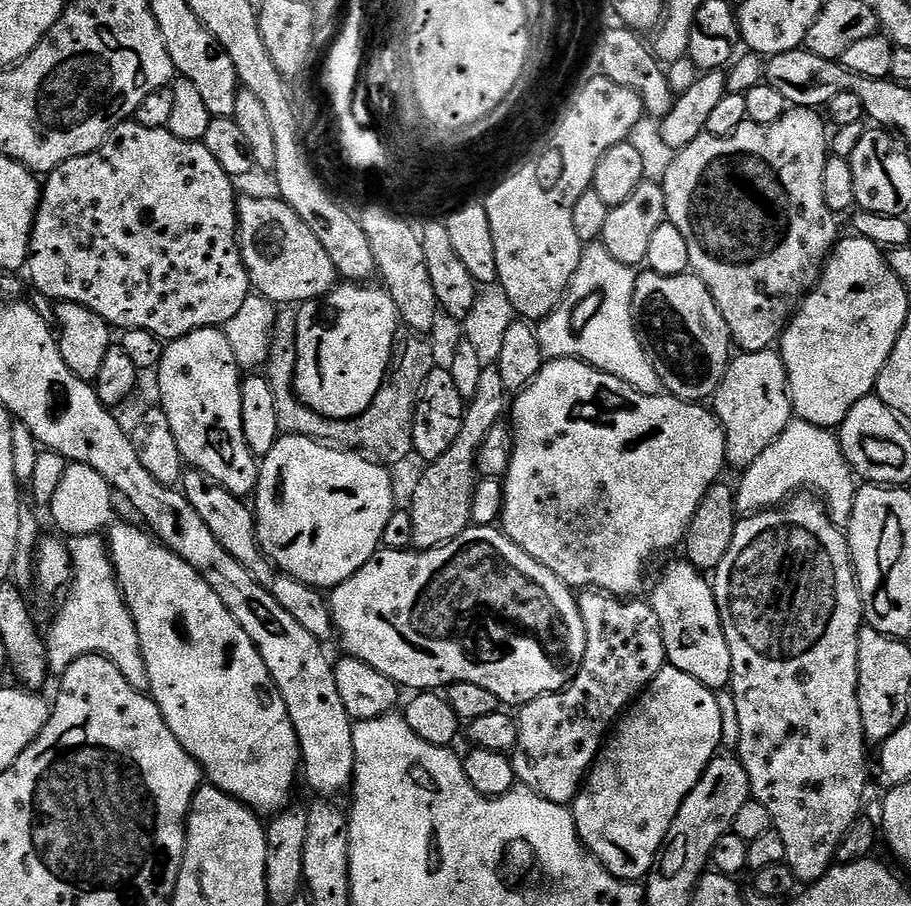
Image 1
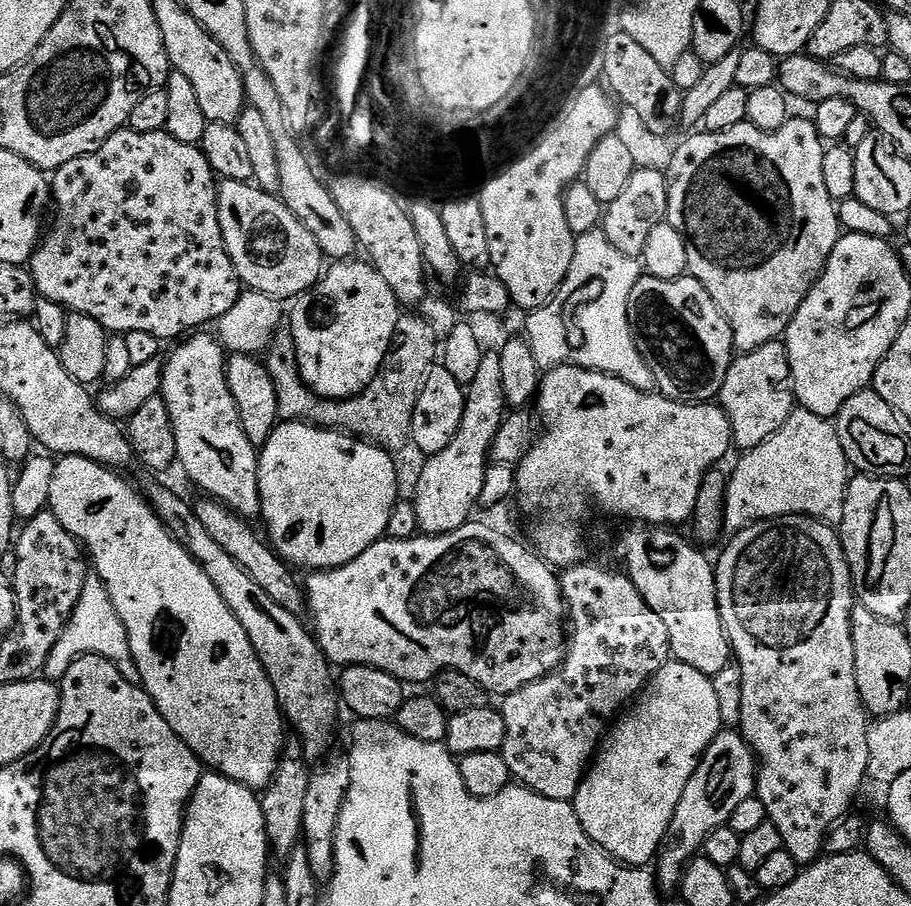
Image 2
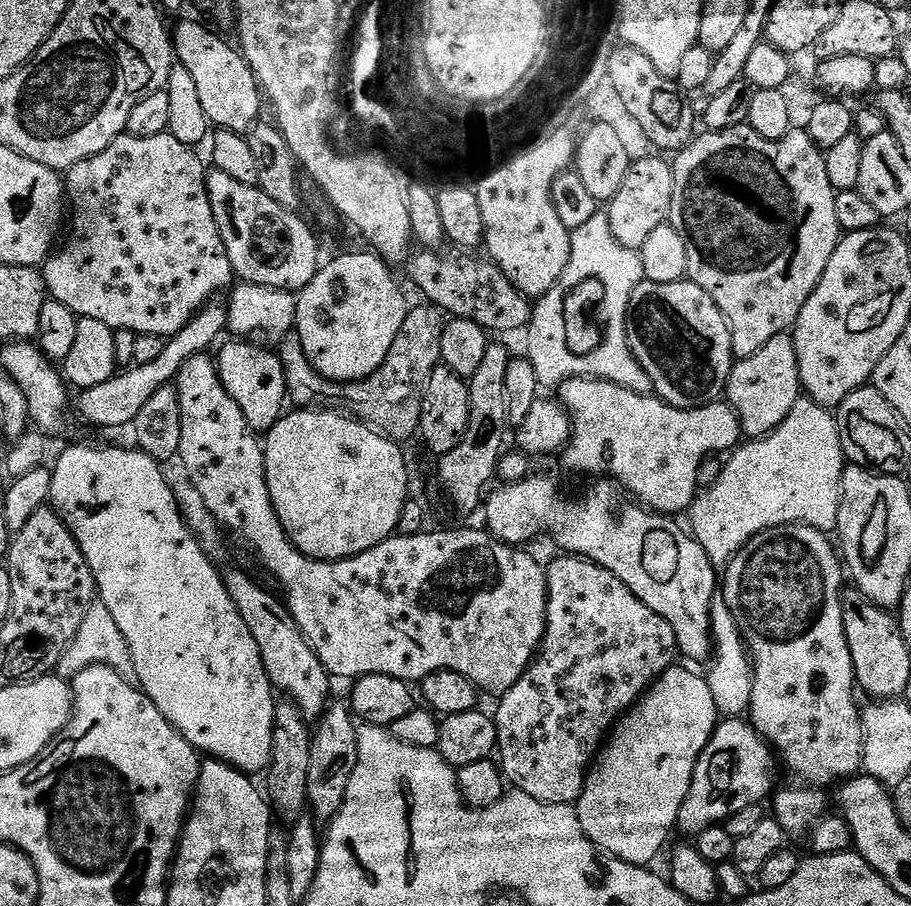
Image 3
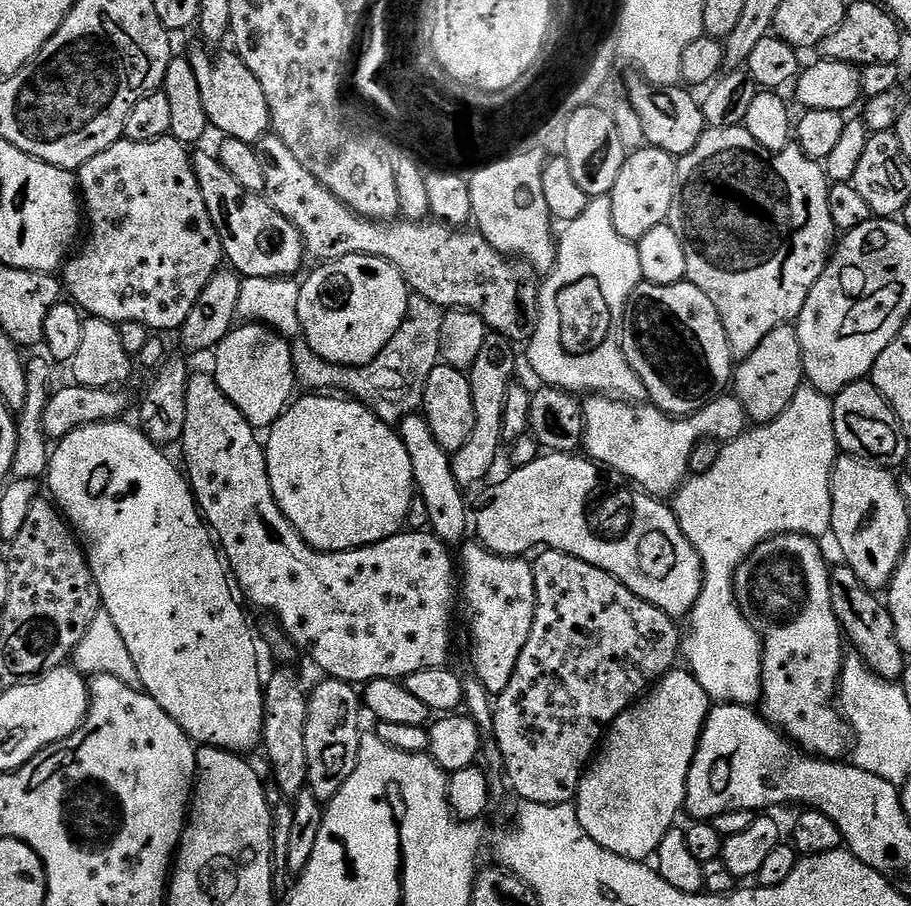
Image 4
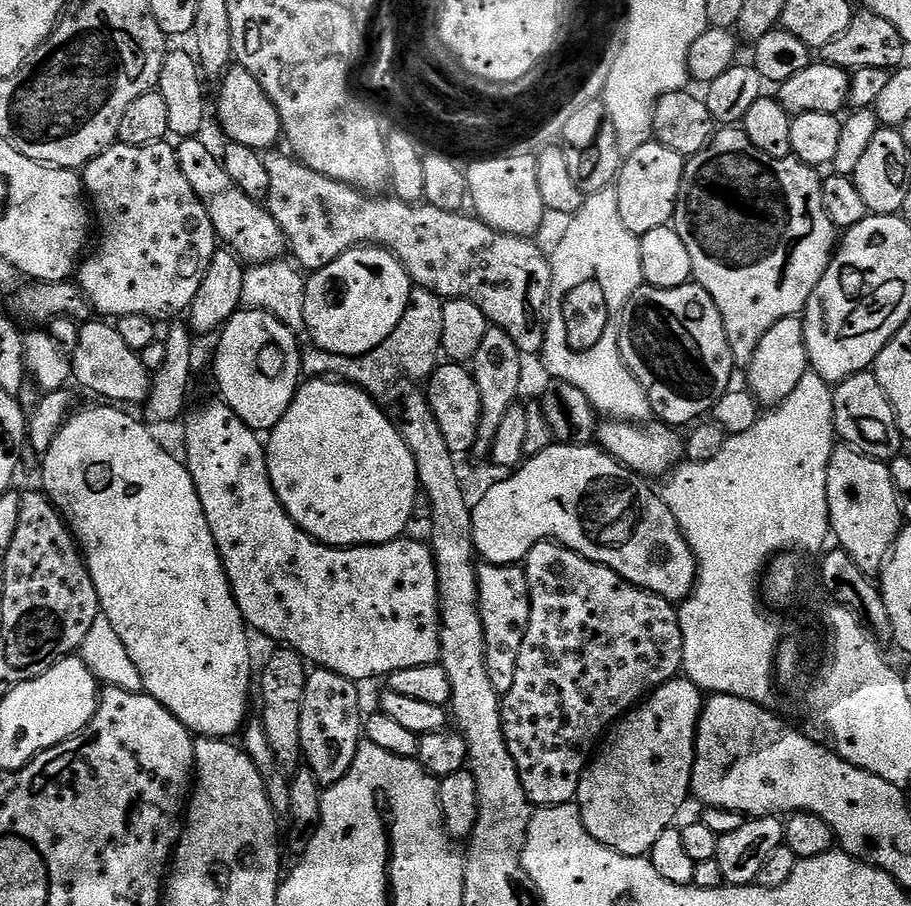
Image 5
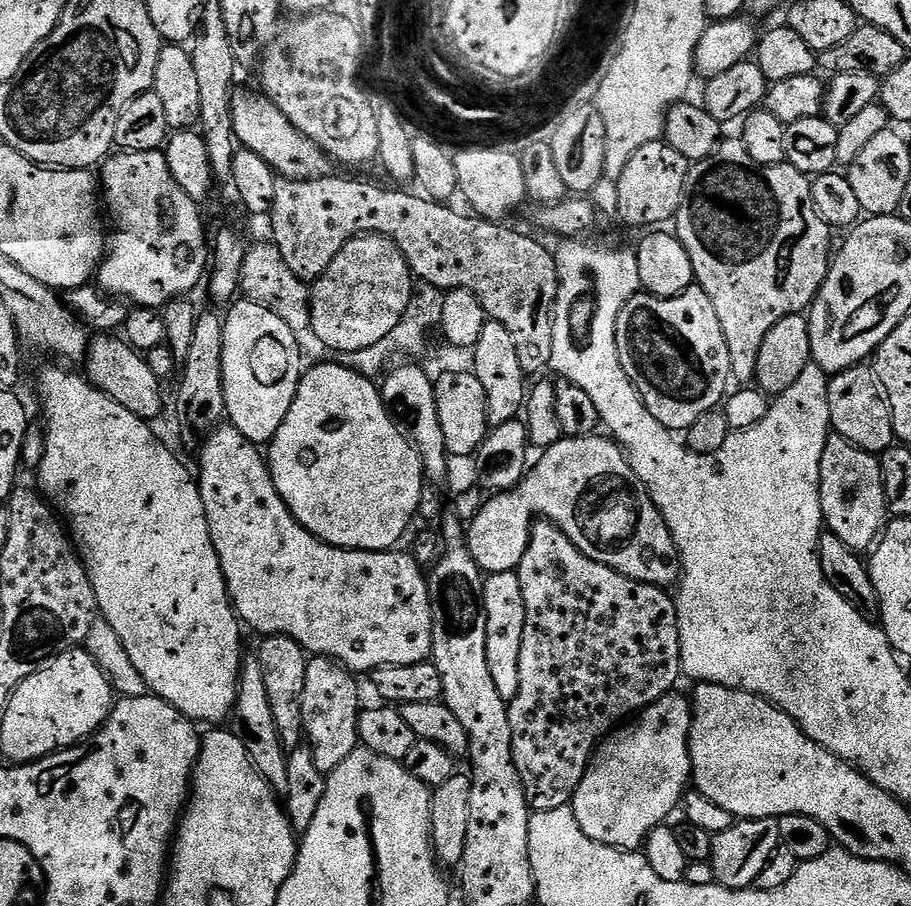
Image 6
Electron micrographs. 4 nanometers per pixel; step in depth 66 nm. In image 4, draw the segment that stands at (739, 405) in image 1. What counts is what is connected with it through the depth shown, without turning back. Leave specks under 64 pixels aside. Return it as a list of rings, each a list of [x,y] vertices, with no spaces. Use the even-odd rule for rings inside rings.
[[[783,324],[770,330],[770,334],[762,338],[758,350],[754,350],[750,358],[735,365],[734,395],[742,402],[753,425],[769,424],[774,418],[778,418],[778,414],[782,414],[782,410],[786,410],[786,406],[790,406],[794,394],[798,394],[805,380],[804,359],[798,334],[792,324]]]

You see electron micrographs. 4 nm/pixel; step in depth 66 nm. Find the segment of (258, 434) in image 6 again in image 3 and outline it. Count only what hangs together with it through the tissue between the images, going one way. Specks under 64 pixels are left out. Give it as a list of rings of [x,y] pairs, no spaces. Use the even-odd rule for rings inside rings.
[[[236,338],[221,350],[218,355],[218,367],[222,386],[238,402],[238,410],[242,410],[242,418],[246,418],[249,428],[256,434],[267,434],[281,416],[285,415],[286,397],[286,374],[282,370],[282,362],[275,351],[268,348],[259,348],[259,343],[249,342],[244,338]]]

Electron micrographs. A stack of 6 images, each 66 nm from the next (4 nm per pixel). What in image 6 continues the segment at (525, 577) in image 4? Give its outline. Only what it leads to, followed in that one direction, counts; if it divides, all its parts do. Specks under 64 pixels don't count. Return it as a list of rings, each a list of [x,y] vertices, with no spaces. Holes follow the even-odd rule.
[[[516,572],[494,573],[485,579],[484,612],[488,616],[490,674],[494,674],[494,686],[498,686],[498,694],[510,701],[514,694],[518,694],[518,658],[522,654],[522,630],[526,630],[526,598],[522,598],[522,582]]]

